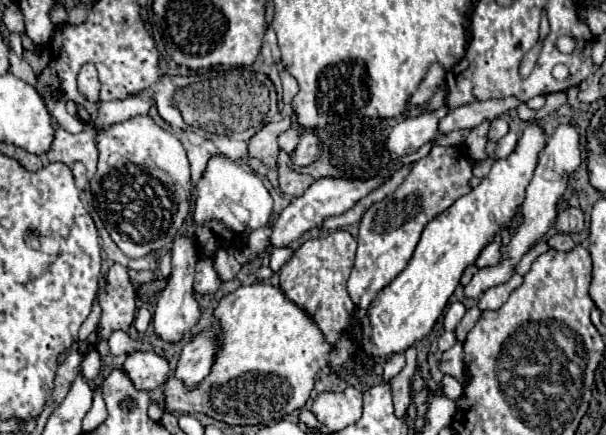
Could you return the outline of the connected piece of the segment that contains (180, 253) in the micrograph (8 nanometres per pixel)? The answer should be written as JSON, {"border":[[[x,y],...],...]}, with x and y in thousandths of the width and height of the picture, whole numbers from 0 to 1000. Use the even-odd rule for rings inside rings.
{"border":[[[294,543],[284,561],[284,630],[277,644],[277,657],[261,685],[251,745],[254,763],[271,782],[271,786],[297,786],[307,763],[327,740],[330,731],[330,699],[323,690],[317,644],[320,644],[320,616],[323,616],[323,566],[310,543]]]}

